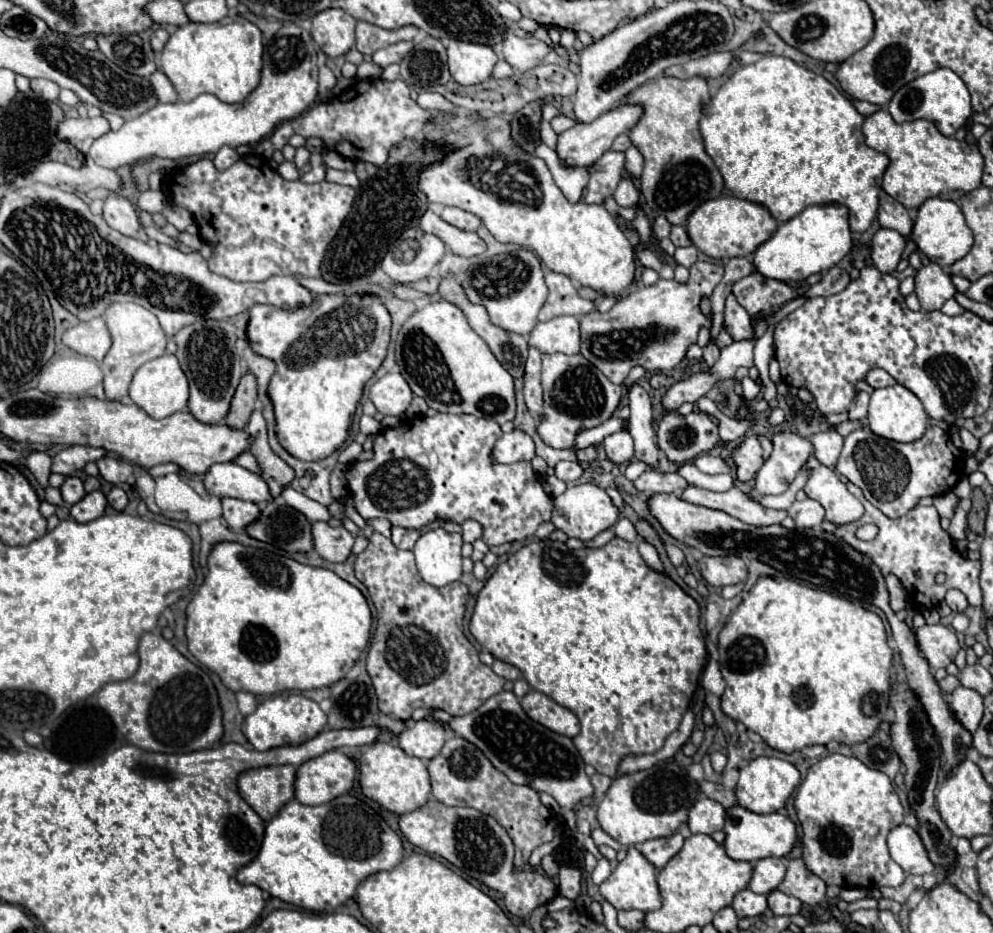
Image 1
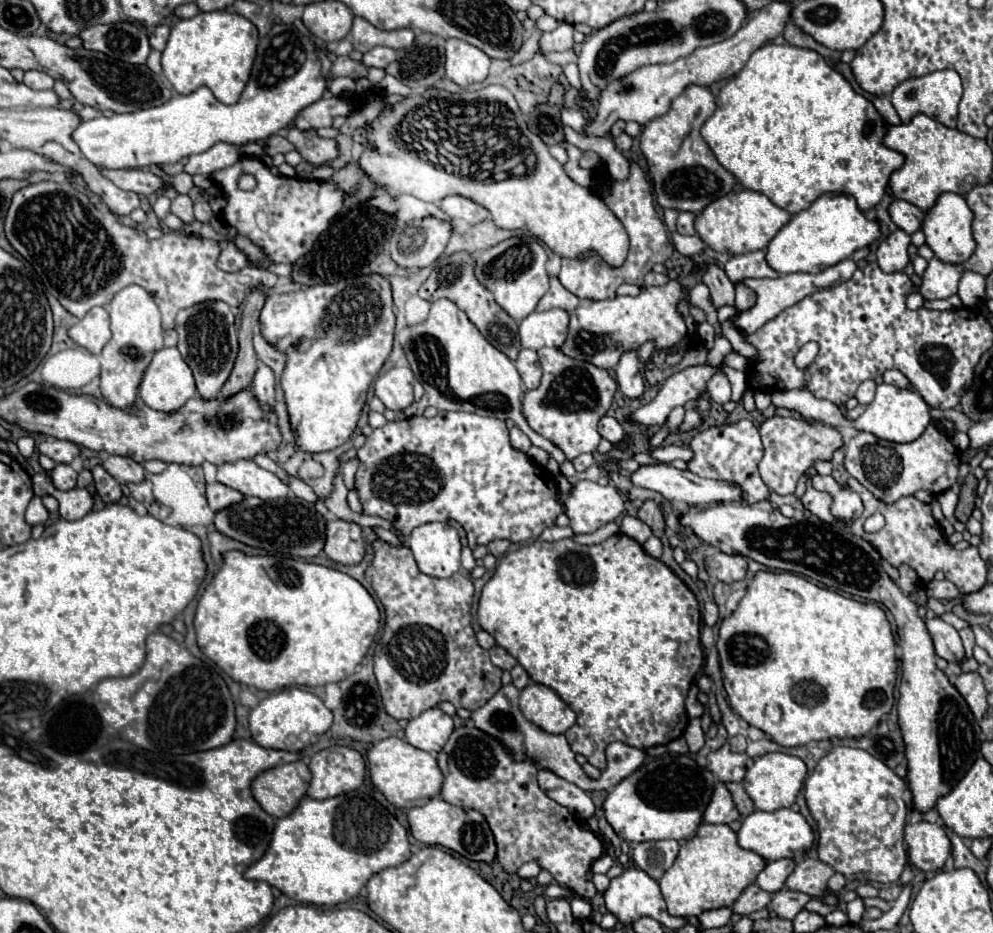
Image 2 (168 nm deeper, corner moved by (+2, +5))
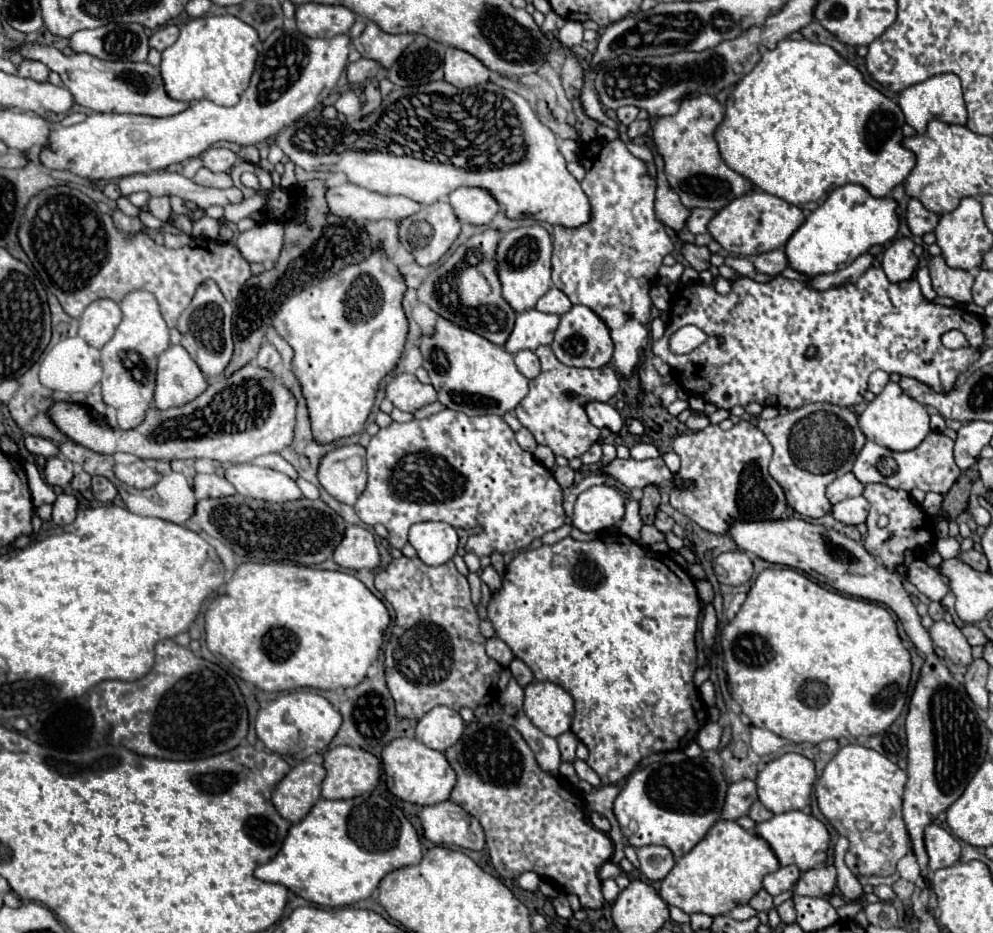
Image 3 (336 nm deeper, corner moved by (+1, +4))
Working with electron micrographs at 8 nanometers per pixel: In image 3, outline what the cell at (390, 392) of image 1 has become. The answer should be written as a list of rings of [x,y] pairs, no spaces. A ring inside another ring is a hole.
[[[400,373],[386,385],[386,397],[394,403],[396,409],[414,413],[416,409],[434,403],[436,391],[432,385],[422,385],[416,375]]]

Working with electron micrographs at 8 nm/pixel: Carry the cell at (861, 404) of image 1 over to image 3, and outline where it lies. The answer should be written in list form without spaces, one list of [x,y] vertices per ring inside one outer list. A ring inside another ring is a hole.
[[[874,371],[874,373],[870,375],[870,379],[868,379],[868,391],[874,393],[874,395],[878,395],[878,393],[884,389],[886,383],[888,383],[888,373],[884,373],[884,371]]]

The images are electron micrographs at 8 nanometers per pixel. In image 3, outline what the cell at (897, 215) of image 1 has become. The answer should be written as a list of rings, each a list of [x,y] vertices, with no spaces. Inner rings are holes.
[[[910,199],[906,207],[906,223],[914,235],[924,235],[924,233],[934,231],[938,223],[938,215],[926,211],[918,199]]]

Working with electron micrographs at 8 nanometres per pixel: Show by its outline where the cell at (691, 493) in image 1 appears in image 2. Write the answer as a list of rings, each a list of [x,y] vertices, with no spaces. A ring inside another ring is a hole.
[[[647,464],[647,466],[639,466],[635,472],[631,472],[629,476],[633,486],[639,488],[649,488],[649,490],[657,490],[659,494],[663,494],[680,513],[685,513],[686,505],[689,506],[707,506],[707,504],[715,504],[715,502],[741,502],[741,492],[737,484],[727,484],[727,482],[719,482],[719,480],[707,480],[701,476],[695,476],[689,470],[677,470],[669,464]]]

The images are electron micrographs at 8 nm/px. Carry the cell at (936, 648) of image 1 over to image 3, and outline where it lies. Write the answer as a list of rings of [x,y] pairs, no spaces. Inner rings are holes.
[[[936,621],[930,627],[930,637],[946,653],[946,657],[950,657],[956,665],[966,665],[968,667],[972,663],[970,645],[968,645],[966,637],[962,635],[962,631],[954,623]]]

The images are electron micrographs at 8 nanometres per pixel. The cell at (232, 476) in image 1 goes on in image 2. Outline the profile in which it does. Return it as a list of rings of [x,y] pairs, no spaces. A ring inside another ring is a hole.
[[[253,460],[219,466],[217,482],[239,490],[243,496],[257,496],[263,500],[275,500],[289,494],[289,486],[285,482],[281,482],[273,472],[257,466]]]

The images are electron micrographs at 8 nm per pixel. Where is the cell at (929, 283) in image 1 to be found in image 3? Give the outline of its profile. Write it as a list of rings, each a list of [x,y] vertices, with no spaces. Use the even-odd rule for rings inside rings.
[[[938,255],[930,259],[930,277],[932,277],[932,287],[936,289],[938,297],[950,297],[960,303],[970,303],[970,287],[974,283],[974,277],[964,271],[964,269],[952,269],[946,265],[946,261]]]

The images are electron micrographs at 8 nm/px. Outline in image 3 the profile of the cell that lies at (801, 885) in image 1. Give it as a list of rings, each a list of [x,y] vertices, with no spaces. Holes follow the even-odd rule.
[[[820,865],[802,873],[798,883],[794,885],[794,895],[828,897],[834,891],[834,885],[836,885],[834,865]]]

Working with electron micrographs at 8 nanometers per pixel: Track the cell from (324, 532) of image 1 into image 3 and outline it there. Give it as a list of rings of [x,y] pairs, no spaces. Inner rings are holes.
[[[350,525],[344,531],[344,539],[334,551],[334,561],[344,569],[376,569],[380,565],[380,553],[374,535],[358,525]]]

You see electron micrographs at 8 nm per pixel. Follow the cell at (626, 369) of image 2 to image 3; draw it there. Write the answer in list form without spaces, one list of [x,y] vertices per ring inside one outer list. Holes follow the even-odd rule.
[[[596,139],[584,149],[582,157],[586,169],[586,177],[582,181],[582,189],[586,191],[592,203],[592,221],[578,229],[554,229],[554,253],[552,253],[552,281],[554,285],[568,295],[574,305],[586,305],[594,313],[602,317],[602,321],[610,327],[610,335],[614,341],[614,367],[624,379],[630,379],[636,363],[640,359],[642,349],[648,343],[648,323],[652,315],[652,303],[648,291],[656,285],[658,269],[662,267],[664,255],[672,253],[674,243],[666,233],[666,227],[654,215],[654,193],[656,181],[648,175],[644,161],[634,157],[628,147],[616,141]]]

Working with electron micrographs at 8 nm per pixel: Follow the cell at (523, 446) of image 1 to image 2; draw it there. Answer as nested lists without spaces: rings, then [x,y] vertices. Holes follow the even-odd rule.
[[[517,426],[511,428],[511,444],[521,452],[527,452],[531,448],[531,440]]]

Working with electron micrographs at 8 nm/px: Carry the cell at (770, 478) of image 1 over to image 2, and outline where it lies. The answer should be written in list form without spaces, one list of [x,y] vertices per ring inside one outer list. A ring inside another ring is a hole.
[[[767,418],[759,426],[759,434],[765,446],[765,456],[759,462],[759,472],[763,482],[777,494],[787,496],[795,492],[795,484],[801,474],[805,474],[817,460],[831,460],[833,452],[843,448],[843,436],[835,426],[817,422],[817,420],[805,420],[805,418]]]

